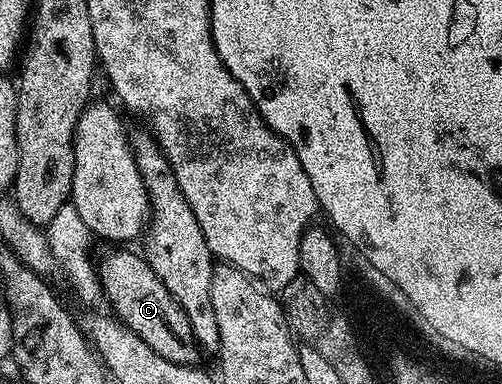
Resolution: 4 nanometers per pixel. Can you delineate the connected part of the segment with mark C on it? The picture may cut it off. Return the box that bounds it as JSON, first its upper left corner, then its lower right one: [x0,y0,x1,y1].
[96,248,200,366]

